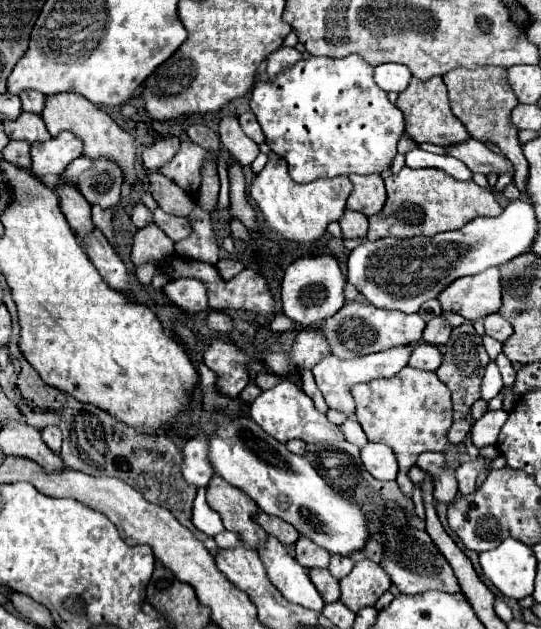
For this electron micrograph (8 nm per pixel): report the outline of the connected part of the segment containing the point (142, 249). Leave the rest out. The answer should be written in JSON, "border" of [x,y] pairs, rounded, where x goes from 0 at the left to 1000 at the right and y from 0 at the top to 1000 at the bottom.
{"border":[[[287,356],[257,364],[246,378],[246,397],[242,397],[242,417],[246,420],[298,420],[301,410],[316,407],[320,385],[301,372],[301,366]]]}

